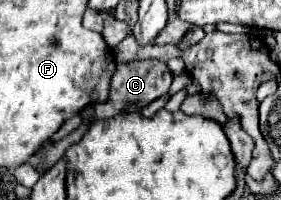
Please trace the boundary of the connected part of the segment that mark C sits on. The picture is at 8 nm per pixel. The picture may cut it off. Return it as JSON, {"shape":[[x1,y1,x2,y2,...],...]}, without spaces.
{"shape":[[149,58,149,60,137,60,137,62,127,62,127,64,117,64,117,70,111,78,111,92,107,102,99,102,95,104,95,116,97,118,111,118,121,114,123,110,131,110,131,108,143,108,149,102,157,100,159,96,169,92,173,74,167,68,165,62,157,60,157,58]]}

